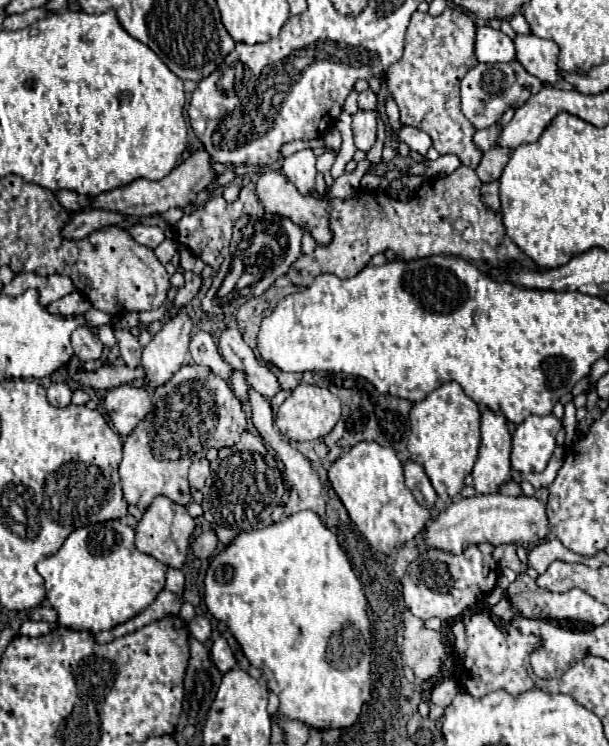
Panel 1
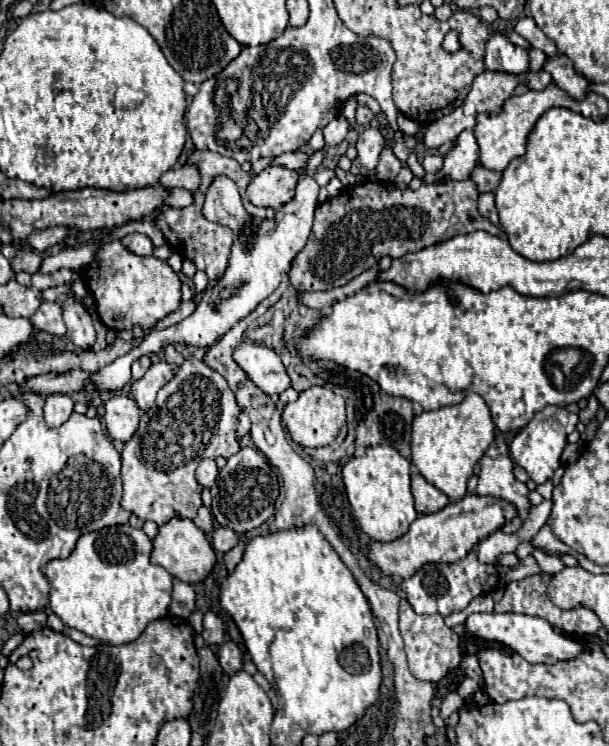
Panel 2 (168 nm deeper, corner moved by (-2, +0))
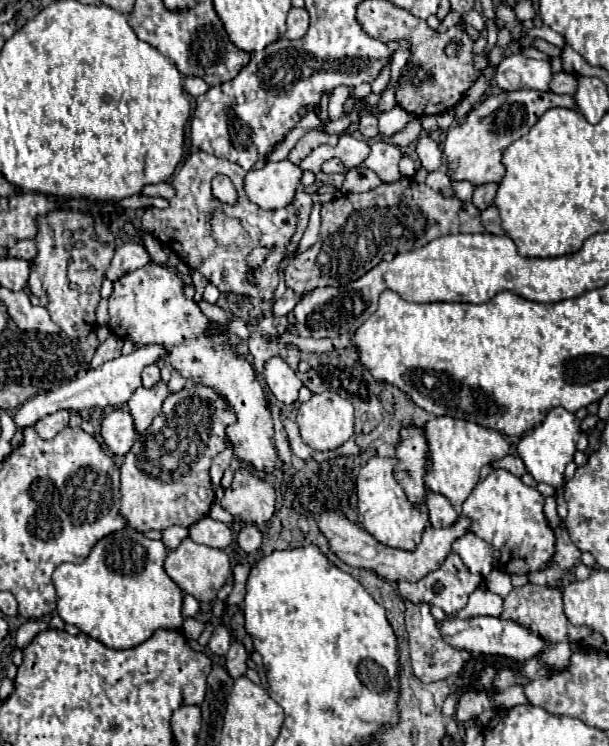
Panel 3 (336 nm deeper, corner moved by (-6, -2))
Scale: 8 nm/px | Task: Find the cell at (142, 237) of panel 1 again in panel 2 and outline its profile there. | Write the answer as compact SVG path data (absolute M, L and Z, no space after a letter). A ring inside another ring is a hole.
M139 232L127 234L125 238L121 238L121 242L123 242L131 252L135 252L135 254L139 254L139 256L151 256L151 254L153 254L153 242L151 242L151 238L147 238L145 234L139 234Z

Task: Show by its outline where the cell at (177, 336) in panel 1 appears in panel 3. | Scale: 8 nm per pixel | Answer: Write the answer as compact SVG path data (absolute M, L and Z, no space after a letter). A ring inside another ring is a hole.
M163 382L155 384L155 388L147 390L141 386L133 392L127 406L133 416L137 434L143 434L151 426L151 420L161 412L161 404L167 396L169 396L169 390L167 390L167 384L163 384Z

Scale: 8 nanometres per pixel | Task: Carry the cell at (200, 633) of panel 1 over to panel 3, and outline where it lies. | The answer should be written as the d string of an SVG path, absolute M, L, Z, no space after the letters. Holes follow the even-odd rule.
M217 626L217 628L213 630L211 640L209 640L207 646L209 646L209 650L211 650L213 654L217 654L217 656L225 656L229 644L231 644L231 634L229 634L229 630L227 630L225 626Z

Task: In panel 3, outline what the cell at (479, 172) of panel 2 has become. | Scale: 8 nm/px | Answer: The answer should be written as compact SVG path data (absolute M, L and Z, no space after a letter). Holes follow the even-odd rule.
M483 184L483 186L477 186L475 192L473 192L473 204L475 204L475 208L479 208L479 210L489 208L489 206L493 204L495 192L497 192L497 184Z

